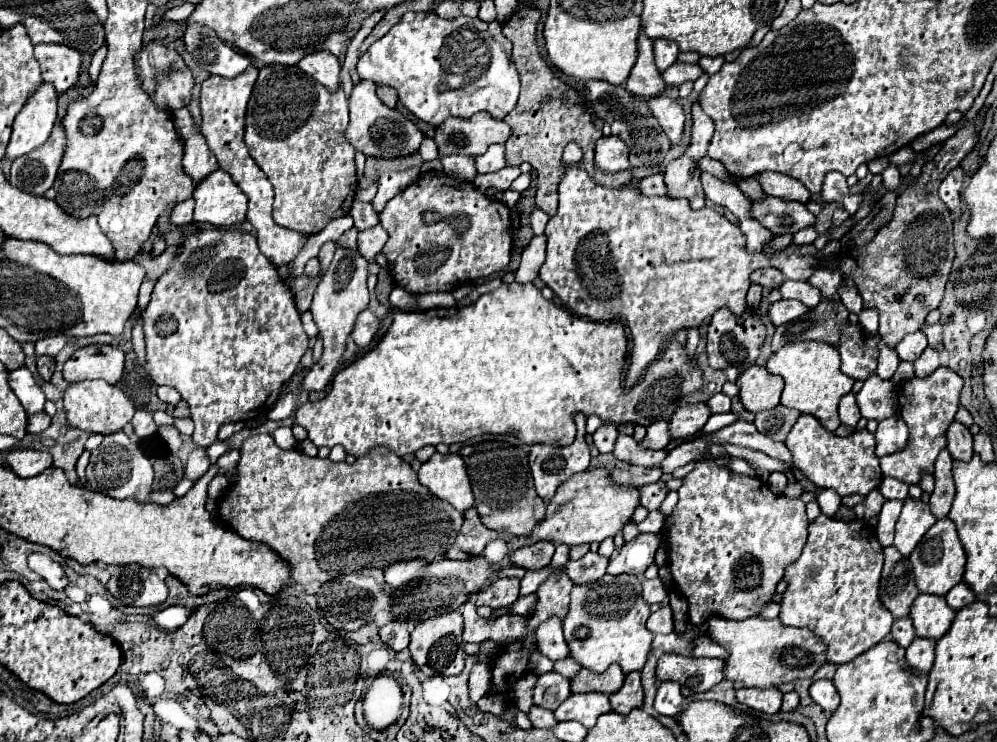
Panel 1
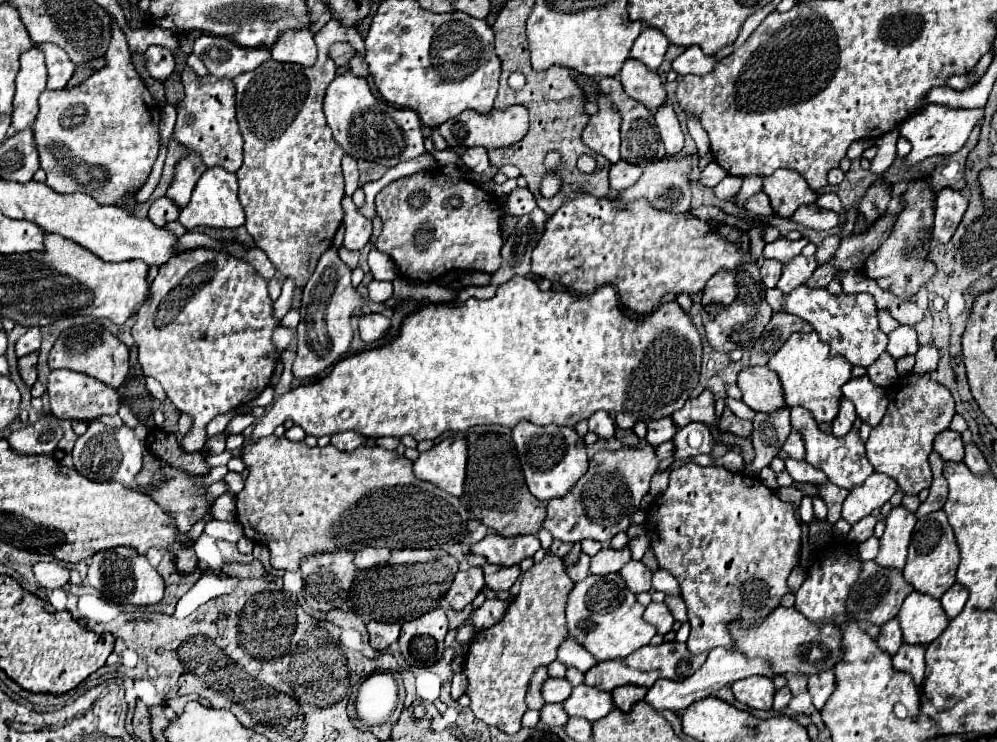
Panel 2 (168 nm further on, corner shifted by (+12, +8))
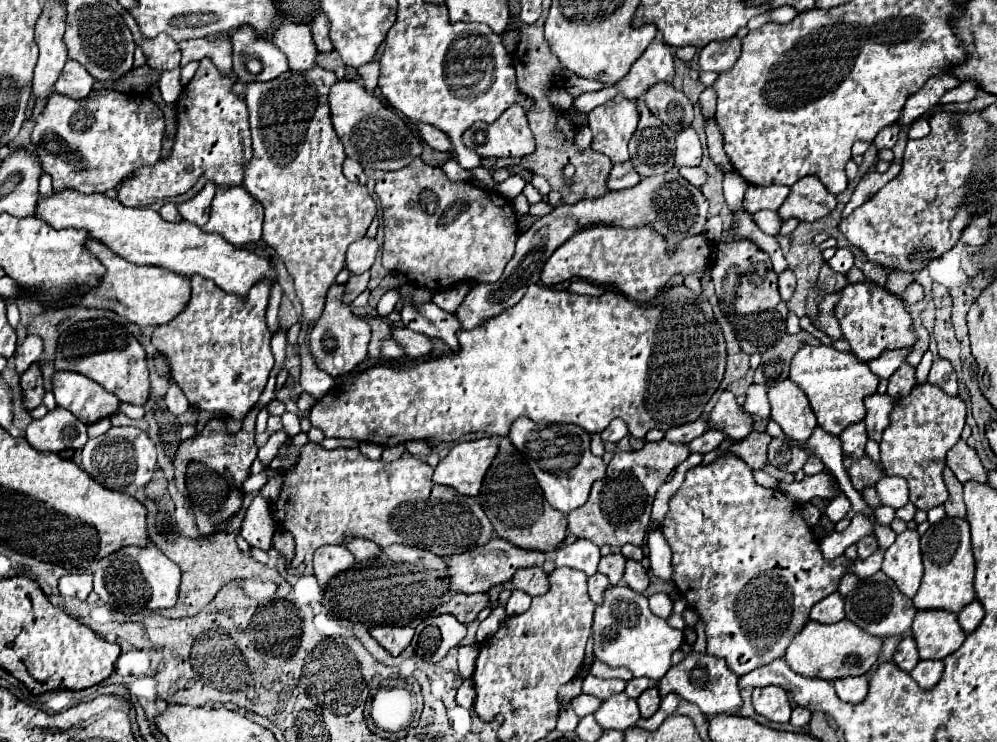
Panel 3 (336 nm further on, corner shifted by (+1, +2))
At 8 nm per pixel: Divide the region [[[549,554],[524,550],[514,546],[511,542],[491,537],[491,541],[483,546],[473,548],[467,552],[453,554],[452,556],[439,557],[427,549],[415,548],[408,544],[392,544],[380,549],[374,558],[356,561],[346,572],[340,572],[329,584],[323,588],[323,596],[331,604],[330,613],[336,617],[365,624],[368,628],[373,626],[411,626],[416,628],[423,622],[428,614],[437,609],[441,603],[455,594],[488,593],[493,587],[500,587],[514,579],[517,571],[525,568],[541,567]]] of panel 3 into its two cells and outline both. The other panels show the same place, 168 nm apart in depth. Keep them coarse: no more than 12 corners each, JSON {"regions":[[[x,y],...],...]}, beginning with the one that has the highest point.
{"regions":[[[496,536],[442,557],[451,596],[488,593],[549,554]],[[392,544],[323,588],[336,617],[416,628],[451,597],[447,565]]]}

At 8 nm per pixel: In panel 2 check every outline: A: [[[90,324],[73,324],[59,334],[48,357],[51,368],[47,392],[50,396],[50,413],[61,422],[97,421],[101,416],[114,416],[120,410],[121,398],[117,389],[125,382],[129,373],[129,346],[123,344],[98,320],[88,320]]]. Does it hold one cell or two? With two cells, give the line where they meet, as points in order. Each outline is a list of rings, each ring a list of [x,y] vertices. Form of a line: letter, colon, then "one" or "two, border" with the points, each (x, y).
A: two, border (51, 370), (67, 368), (81, 371), (108, 385), (112, 385), (116, 389)

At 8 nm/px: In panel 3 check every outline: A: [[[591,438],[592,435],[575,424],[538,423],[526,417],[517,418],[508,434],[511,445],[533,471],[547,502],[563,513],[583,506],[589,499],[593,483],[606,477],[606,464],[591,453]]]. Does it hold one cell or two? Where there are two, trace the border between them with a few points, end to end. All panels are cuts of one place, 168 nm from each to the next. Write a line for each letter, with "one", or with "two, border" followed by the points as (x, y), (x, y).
A: one

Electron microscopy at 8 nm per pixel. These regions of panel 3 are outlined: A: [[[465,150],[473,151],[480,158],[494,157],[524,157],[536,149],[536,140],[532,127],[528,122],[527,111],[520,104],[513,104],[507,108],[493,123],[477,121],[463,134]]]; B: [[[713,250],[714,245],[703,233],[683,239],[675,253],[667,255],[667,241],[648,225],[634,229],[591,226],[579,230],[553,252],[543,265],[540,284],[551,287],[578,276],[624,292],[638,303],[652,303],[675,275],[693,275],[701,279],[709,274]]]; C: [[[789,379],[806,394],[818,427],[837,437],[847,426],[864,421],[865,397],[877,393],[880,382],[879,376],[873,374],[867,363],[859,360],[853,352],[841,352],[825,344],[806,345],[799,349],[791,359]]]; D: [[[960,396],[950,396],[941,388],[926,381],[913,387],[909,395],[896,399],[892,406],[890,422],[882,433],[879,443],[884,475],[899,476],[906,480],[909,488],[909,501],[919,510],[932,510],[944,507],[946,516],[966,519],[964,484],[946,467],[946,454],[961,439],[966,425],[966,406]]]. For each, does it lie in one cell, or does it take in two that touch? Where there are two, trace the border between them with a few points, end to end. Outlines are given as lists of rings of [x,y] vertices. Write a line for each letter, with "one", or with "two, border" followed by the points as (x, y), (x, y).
A: one
B: one
C: one
D: two, border (945, 466), (942, 477), (947, 496), (943, 504)

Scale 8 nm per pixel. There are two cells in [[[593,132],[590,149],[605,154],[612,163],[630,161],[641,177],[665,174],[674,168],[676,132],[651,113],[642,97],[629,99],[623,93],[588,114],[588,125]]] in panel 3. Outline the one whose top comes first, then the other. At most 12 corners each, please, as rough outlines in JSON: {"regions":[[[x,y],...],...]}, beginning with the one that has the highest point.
{"regions":[[[616,93],[588,114],[590,149],[630,161],[636,99]],[[642,97],[628,143],[641,177],[674,168],[676,132]]]}

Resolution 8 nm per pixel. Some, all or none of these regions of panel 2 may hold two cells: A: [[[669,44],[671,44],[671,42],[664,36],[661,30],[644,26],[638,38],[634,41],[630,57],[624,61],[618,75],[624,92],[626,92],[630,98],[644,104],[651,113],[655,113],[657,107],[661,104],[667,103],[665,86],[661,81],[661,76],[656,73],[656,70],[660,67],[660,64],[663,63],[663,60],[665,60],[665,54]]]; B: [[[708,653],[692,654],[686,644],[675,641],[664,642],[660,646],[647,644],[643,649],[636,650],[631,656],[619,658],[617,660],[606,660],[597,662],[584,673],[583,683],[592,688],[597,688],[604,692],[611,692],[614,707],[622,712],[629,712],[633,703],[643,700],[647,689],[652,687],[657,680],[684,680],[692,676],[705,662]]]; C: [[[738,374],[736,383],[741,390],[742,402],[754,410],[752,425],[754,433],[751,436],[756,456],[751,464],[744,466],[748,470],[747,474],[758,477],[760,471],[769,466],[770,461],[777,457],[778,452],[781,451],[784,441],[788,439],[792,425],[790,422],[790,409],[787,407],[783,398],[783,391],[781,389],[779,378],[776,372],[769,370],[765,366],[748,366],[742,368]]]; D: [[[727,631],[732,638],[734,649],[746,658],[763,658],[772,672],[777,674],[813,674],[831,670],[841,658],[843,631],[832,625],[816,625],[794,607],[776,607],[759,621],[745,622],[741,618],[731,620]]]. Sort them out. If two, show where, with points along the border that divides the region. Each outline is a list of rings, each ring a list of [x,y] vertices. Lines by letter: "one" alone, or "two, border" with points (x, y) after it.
A: two, border (630, 57), (635, 57), (649, 69), (655, 71)
B: two, border (646, 689), (642, 685), (624, 683), (618, 685), (611, 693)
C: two, border (786, 407), (780, 406), (771, 411), (755, 412)
D: one

